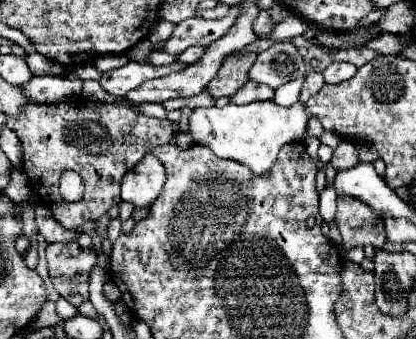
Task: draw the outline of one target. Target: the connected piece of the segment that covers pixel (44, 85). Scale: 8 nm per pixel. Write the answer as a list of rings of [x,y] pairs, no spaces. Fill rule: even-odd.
[[[33,76],[29,84],[25,84],[23,88],[29,88],[29,92],[37,96],[39,104],[53,104],[65,96],[81,94],[83,80],[81,78],[67,80],[65,76]]]

